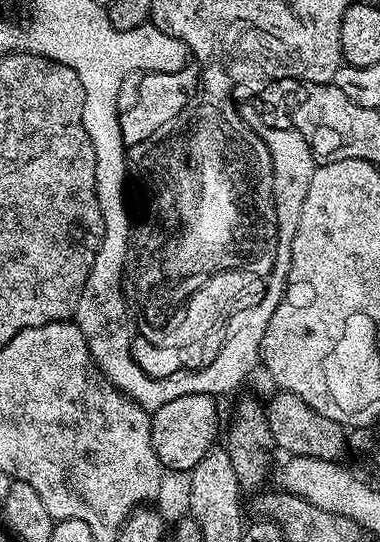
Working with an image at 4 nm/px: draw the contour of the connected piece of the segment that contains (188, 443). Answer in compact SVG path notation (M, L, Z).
M182 394L182 398L174 398L151 413L154 454L158 454L161 468L169 473L187 474L206 458L208 449L217 443L216 431L220 428L220 412L216 404L217 397L210 394Z

